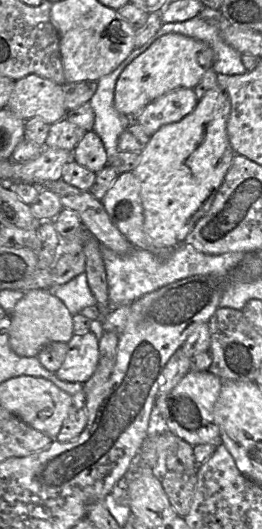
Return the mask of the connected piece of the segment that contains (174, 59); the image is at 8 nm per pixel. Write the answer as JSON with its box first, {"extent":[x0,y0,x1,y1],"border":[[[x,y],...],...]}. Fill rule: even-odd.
{"extent":[114,33,214,117],"border":[[[170,33],[153,42],[132,60],[117,79],[114,107],[123,115],[135,117],[149,103],[179,88],[193,89],[214,62],[214,51],[205,42]]]}

